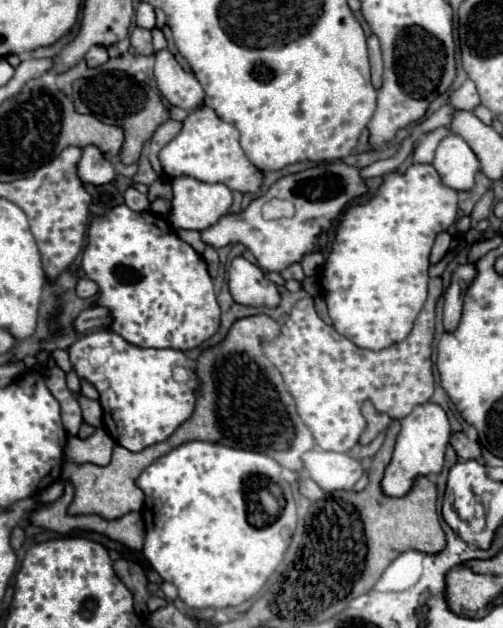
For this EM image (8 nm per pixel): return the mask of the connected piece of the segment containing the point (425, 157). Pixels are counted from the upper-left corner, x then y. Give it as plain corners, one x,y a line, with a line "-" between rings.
443,126
443,128
437,128
433,132
429,132
425,136
425,140
421,140
413,152
413,162
415,164
431,164
433,162
433,156
435,156
435,150
437,150
437,144
451,134
451,128

